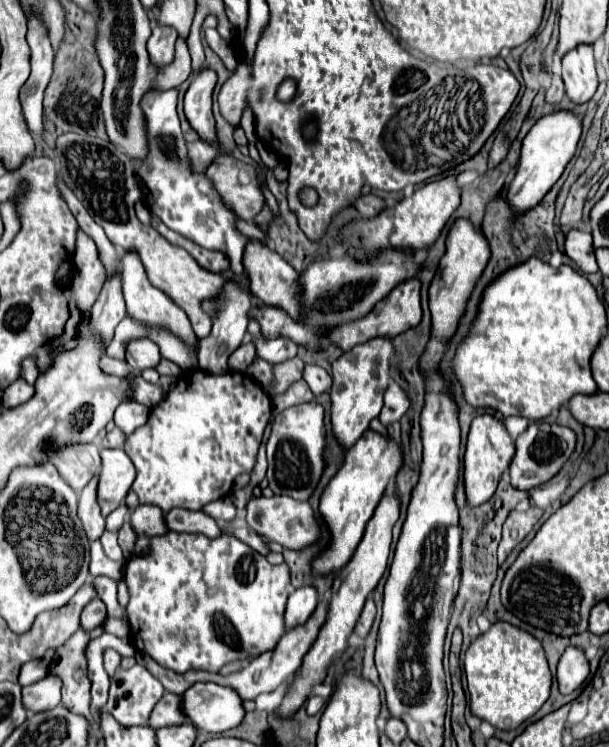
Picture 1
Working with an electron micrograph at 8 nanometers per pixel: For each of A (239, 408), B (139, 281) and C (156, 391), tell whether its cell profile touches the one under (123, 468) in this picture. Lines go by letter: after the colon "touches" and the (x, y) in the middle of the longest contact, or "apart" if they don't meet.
A: touches (133, 466)
B: apart
C: apart

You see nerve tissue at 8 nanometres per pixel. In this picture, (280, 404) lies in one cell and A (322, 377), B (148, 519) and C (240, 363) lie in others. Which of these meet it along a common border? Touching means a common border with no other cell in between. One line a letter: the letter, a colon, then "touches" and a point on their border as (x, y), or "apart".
A: touches (308, 386)
B: apart
C: apart

